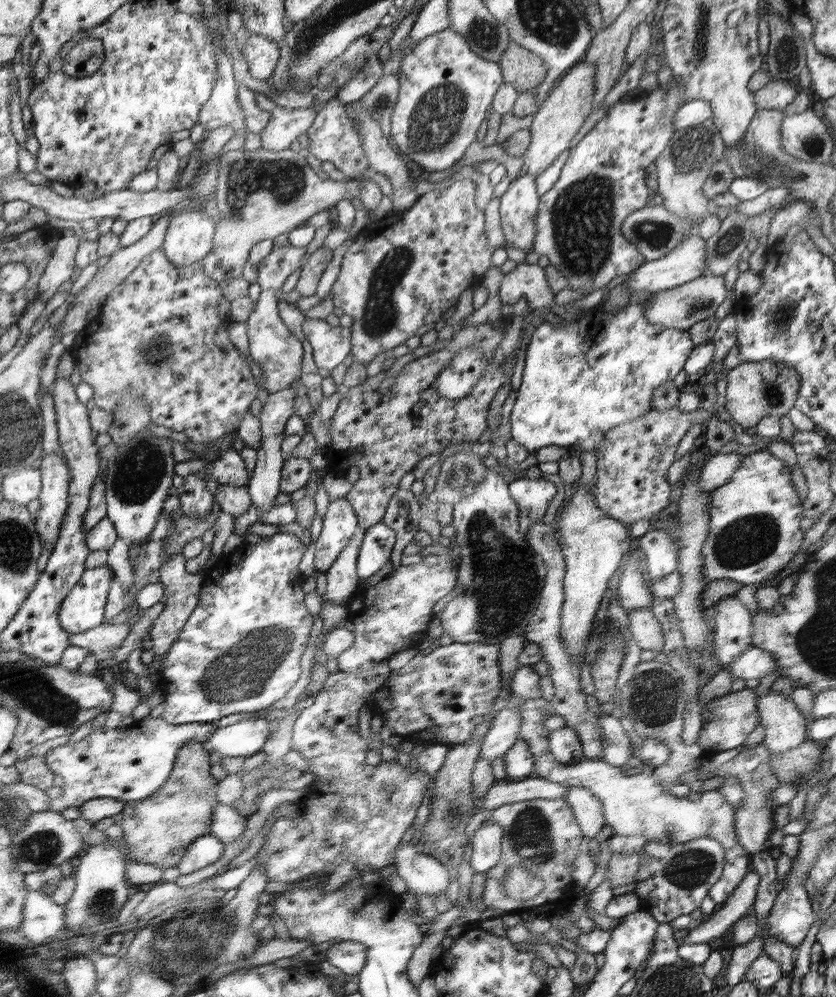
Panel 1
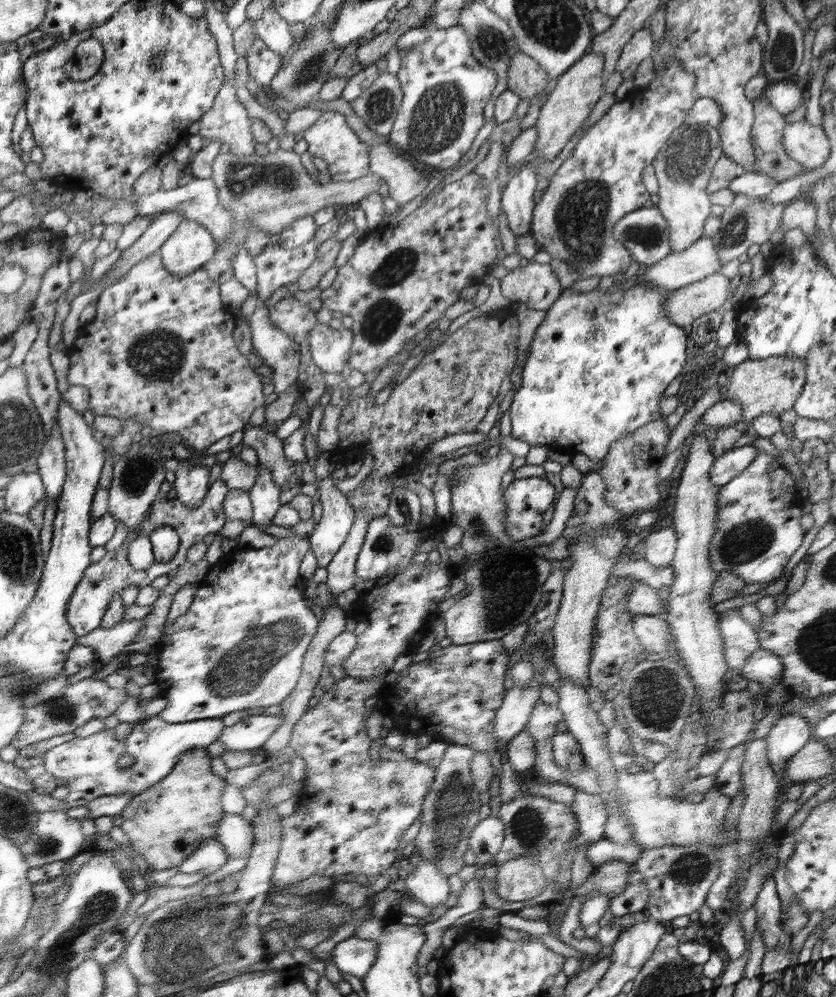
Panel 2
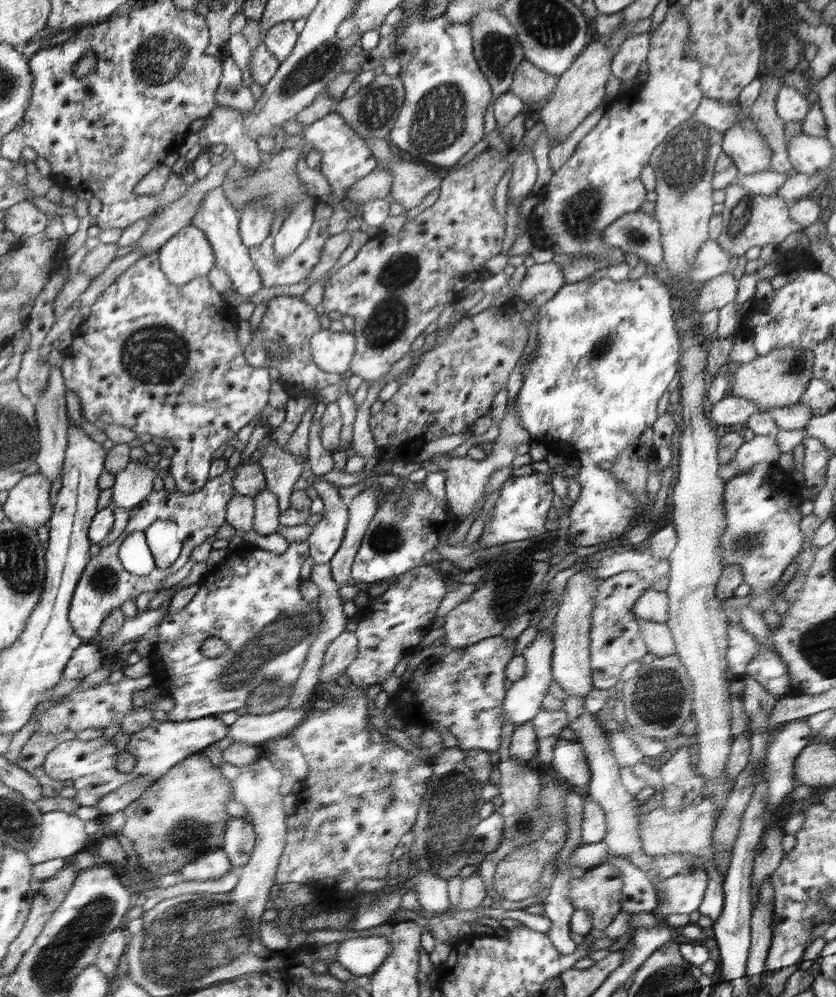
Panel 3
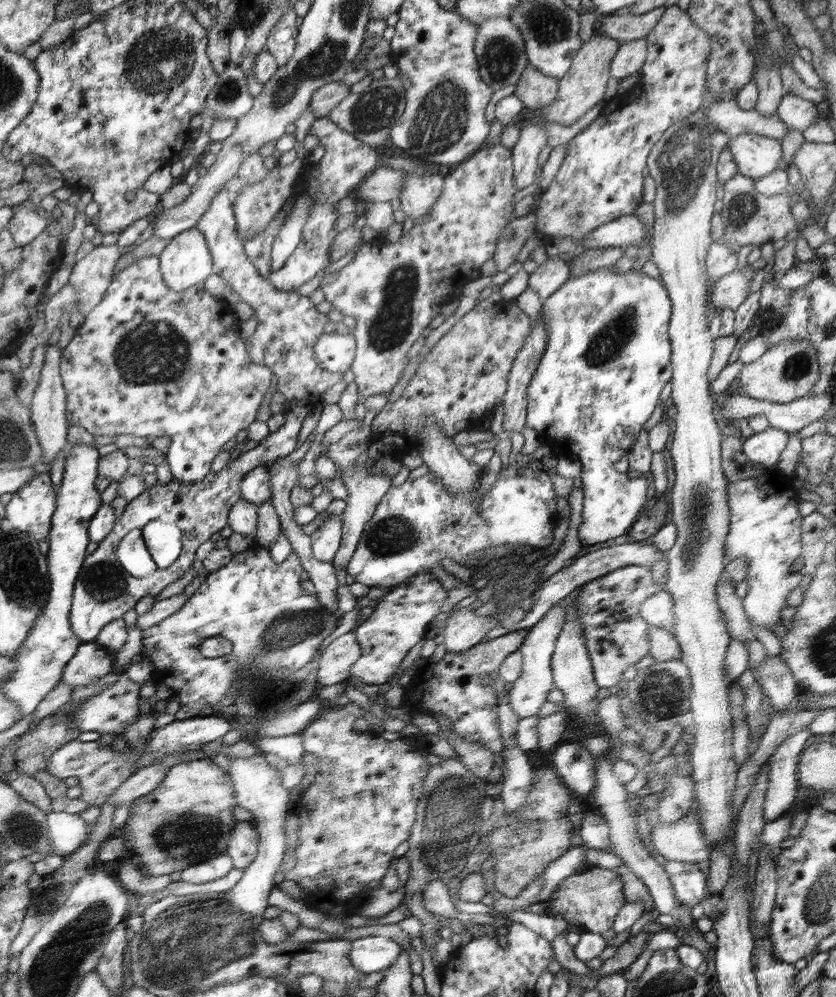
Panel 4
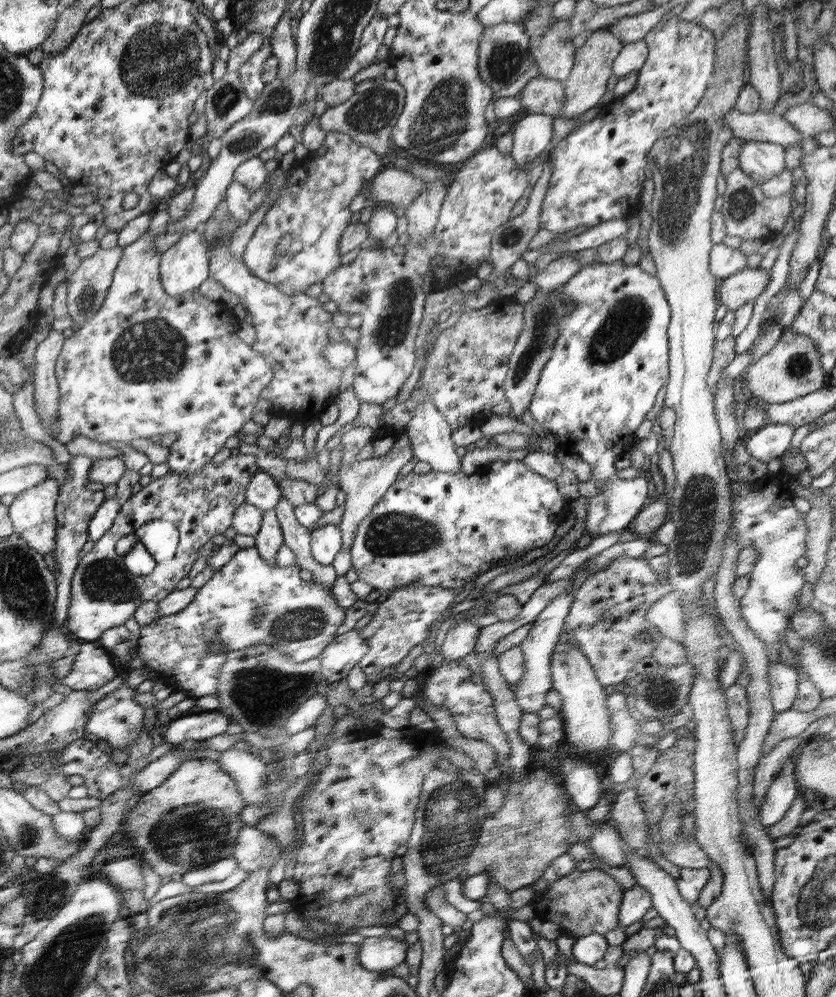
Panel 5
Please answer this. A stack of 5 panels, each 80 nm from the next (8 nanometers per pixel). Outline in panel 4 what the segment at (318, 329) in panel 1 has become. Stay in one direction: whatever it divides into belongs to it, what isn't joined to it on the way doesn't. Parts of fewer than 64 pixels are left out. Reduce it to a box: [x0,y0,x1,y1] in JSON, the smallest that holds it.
[317,334,356,374]

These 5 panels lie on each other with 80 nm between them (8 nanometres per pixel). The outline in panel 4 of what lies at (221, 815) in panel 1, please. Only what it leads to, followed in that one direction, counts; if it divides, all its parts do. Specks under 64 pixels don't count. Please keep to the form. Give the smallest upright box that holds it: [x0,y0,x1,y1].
[224,821,258,868]

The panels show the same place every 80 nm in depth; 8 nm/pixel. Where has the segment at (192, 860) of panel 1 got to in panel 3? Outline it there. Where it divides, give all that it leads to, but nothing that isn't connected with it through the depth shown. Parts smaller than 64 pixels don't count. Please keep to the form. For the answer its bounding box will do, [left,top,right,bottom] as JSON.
[179,847,231,882]

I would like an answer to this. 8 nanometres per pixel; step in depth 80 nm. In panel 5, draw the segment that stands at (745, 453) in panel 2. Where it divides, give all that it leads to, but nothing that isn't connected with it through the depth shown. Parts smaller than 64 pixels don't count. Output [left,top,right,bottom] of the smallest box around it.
[745,423,796,462]

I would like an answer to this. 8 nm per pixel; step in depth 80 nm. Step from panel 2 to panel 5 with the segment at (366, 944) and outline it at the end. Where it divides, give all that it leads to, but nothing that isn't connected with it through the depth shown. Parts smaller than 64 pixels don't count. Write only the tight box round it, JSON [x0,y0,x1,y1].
[359,934,408,973]

